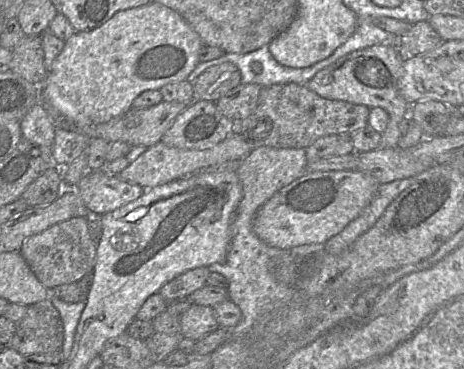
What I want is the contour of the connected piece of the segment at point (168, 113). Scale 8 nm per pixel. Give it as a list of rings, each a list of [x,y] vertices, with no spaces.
[[[162,101],[148,108],[134,109],[112,118],[104,123],[76,124],[72,119],[59,111],[44,106],[54,125],[54,128],[62,128],[67,131],[76,132],[90,139],[104,139],[108,142],[125,142],[131,146],[150,147],[159,142],[164,133],[170,128],[175,118],[183,112],[189,103]]]

